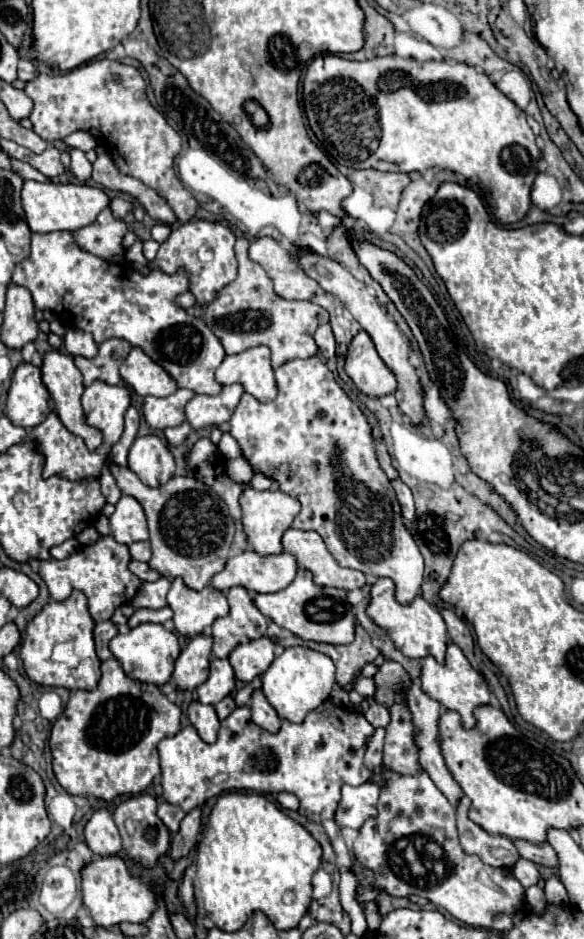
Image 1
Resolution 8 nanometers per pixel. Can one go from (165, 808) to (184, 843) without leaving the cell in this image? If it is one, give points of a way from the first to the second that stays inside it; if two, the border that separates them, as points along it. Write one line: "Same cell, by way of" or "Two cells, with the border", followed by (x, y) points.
Two cells, with the border (173, 836), (180, 830), (181, 822), (183, 821), (183, 818), (186, 816), (186, 813)

